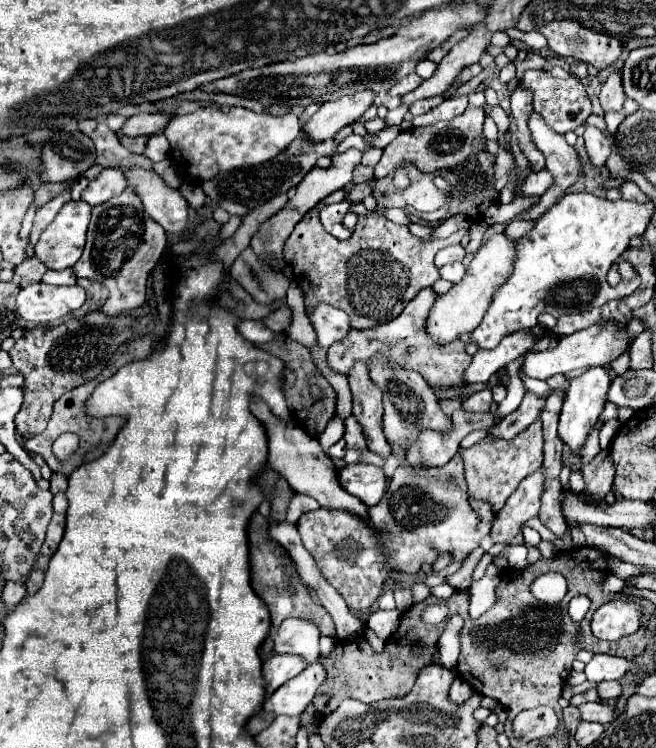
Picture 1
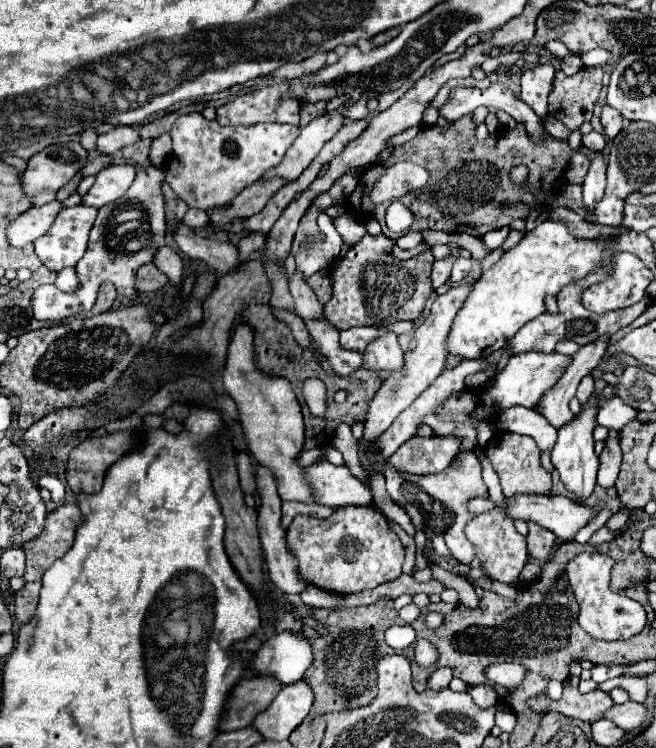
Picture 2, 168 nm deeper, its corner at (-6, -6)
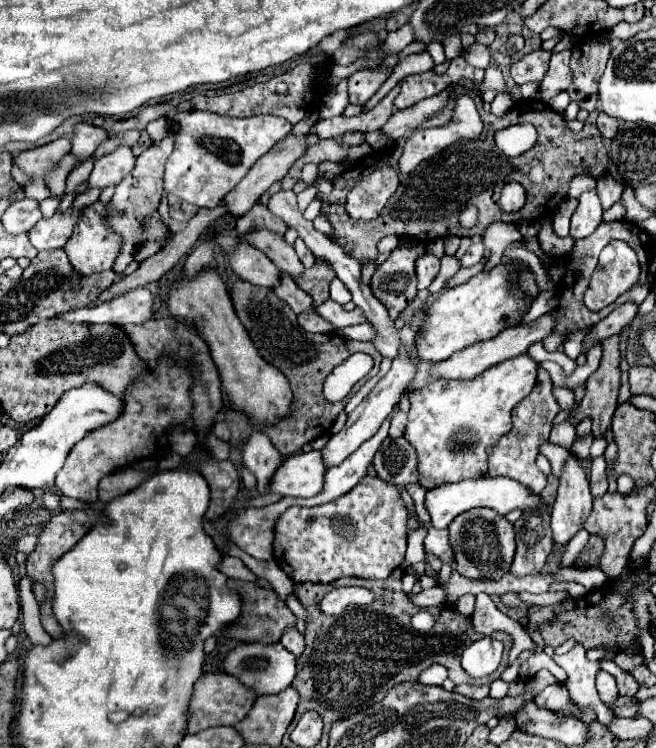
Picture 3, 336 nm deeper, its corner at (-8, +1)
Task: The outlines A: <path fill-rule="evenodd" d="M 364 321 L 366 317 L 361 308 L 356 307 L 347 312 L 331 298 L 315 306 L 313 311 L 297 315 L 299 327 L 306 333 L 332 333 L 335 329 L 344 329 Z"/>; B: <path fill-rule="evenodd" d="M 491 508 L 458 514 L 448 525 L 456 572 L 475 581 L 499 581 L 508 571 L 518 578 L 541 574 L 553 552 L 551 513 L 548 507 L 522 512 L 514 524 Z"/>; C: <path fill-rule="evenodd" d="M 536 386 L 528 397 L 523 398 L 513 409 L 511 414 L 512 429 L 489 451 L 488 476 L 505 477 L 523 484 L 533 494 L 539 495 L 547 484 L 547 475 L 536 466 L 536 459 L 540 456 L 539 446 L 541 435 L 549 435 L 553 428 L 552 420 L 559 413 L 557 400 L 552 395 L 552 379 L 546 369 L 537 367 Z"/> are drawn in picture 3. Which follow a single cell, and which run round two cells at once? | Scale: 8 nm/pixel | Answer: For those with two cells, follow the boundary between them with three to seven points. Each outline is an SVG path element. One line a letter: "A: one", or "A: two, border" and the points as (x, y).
A: two, border (314, 310), (326, 319), (334, 329)
B: two, border (513, 524), (515, 550), (509, 571)
C: one

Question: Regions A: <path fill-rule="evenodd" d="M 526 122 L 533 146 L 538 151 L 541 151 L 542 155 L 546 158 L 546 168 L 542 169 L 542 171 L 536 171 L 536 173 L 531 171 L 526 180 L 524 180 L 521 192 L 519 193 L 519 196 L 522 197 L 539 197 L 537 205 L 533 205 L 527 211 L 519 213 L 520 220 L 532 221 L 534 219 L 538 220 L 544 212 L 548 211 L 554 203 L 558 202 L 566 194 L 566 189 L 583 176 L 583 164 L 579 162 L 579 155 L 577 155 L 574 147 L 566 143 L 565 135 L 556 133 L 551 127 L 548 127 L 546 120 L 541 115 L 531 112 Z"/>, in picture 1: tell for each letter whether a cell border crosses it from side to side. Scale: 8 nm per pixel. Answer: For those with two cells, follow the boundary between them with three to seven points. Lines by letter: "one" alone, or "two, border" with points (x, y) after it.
A: two, border (547, 168), (553, 177), (553, 183), (540, 197)

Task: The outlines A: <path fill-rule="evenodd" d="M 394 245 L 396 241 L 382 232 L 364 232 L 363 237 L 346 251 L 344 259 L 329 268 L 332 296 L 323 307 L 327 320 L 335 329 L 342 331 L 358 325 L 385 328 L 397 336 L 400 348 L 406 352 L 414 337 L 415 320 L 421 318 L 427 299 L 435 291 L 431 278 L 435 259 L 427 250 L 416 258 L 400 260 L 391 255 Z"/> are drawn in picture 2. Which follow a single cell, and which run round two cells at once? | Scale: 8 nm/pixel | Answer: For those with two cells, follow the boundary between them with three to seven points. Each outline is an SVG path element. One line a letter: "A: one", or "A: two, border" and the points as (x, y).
A: two, border (415, 319), (397, 320), (377, 326)

